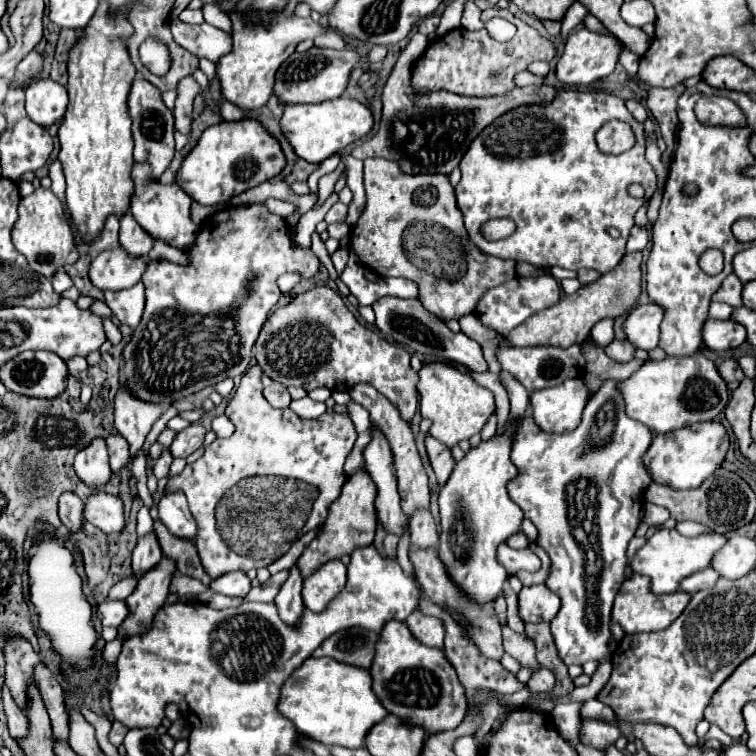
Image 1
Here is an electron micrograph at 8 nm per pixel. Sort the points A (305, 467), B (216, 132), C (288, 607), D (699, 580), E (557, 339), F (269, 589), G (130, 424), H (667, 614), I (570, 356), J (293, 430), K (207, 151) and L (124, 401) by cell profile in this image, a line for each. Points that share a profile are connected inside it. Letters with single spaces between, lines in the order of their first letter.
A J
B K
C
D
E
F
G L
H
I

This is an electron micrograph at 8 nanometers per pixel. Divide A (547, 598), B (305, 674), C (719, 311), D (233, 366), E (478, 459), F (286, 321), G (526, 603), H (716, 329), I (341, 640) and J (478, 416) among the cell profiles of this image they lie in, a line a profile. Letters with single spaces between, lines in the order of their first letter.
A G
B
C
D
E
F
H
I
J

